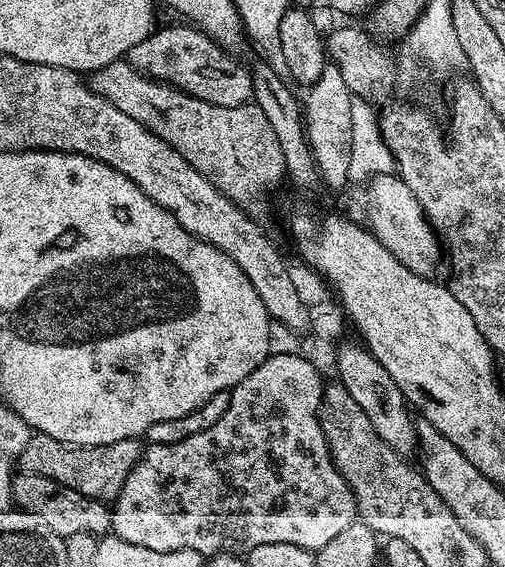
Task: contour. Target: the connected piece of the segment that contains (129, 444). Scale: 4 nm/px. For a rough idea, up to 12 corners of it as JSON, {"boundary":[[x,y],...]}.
{"boundary":[[32,433],[17,466],[111,504],[144,447]]}

